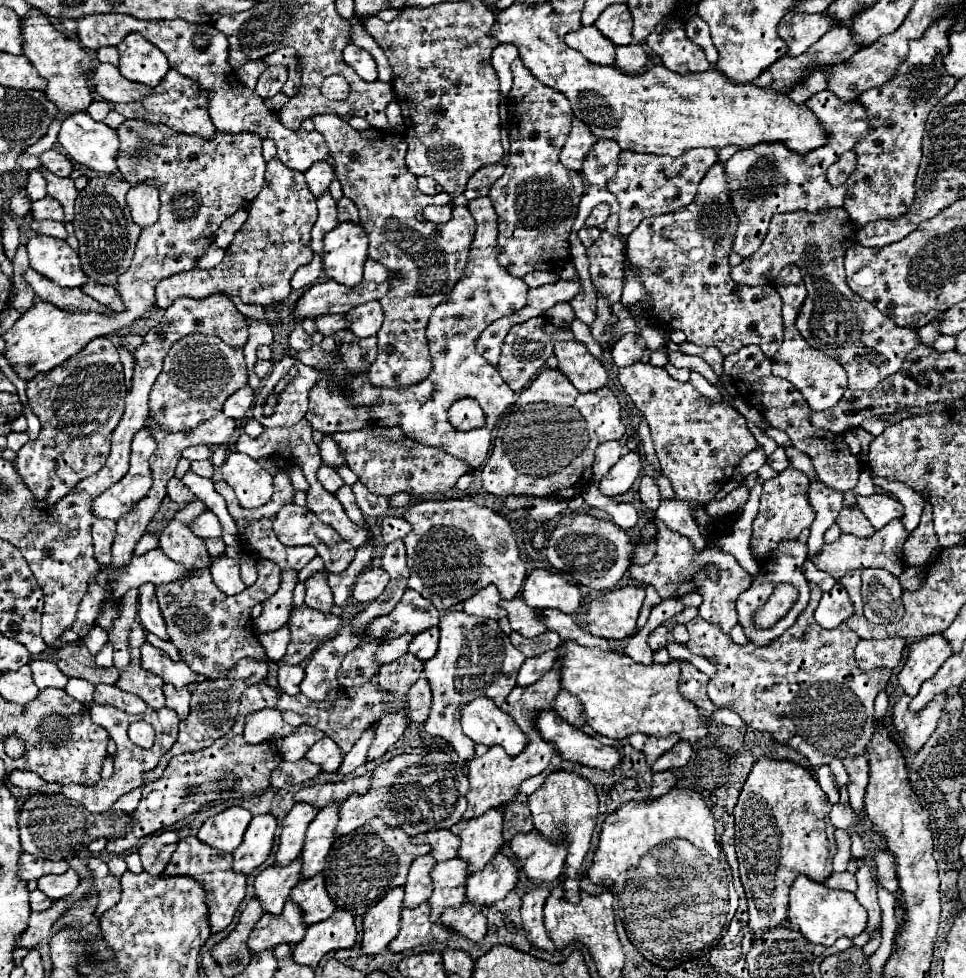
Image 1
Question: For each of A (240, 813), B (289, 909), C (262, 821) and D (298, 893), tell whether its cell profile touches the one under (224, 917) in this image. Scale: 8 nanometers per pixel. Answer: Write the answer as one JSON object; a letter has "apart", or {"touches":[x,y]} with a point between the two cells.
{"A":{"touches":[212,846]},"B":"apart","C":{"touches":[233,868]},"D":"apart"}

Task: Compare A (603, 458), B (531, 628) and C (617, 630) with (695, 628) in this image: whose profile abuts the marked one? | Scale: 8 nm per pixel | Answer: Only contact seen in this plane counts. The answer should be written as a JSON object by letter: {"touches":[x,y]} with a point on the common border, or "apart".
{"A":"apart","B":"apart","C":"apart"}

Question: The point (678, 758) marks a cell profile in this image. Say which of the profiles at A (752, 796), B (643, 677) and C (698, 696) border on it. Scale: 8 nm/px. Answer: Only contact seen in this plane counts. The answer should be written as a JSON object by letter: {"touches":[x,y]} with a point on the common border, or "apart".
{"A":"apart","B":{"touches":[687,741]},"C":"apart"}

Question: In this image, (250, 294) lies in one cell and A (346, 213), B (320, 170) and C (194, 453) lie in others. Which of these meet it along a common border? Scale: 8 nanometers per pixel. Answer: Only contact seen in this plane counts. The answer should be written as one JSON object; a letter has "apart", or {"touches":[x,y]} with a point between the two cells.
{"A":"apart","B":{"touches":[308,186]},"C":"apart"}

